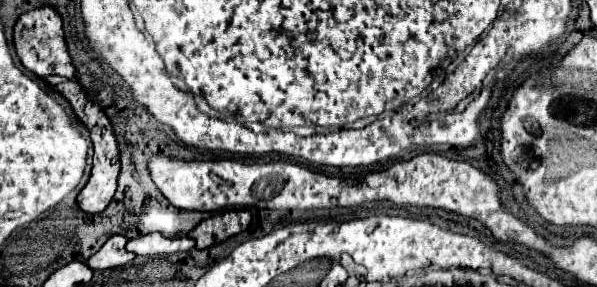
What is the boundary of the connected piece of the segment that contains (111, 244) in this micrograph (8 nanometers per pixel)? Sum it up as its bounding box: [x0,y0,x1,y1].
[88,236,136,270]

